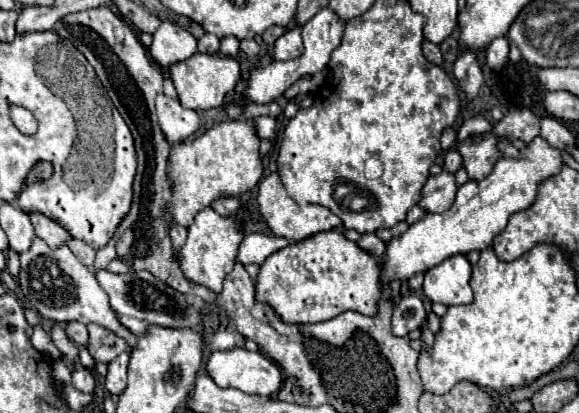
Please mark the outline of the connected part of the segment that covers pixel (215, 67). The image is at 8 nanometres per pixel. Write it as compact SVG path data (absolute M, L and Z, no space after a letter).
M196 52L188 60L172 64L170 78L178 92L178 100L184 108L210 110L210 108L222 106L224 96L236 88L236 82L240 80L240 66L234 58L228 58L228 56L218 56L218 54L212 56L212 54Z

